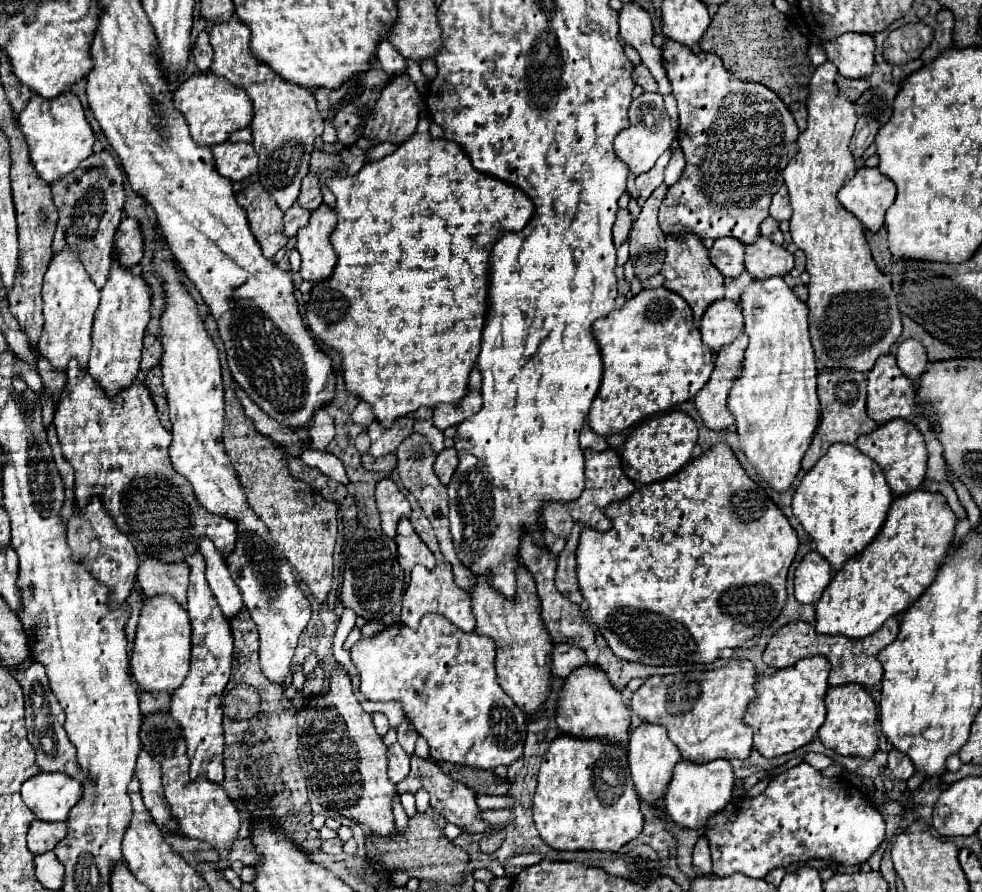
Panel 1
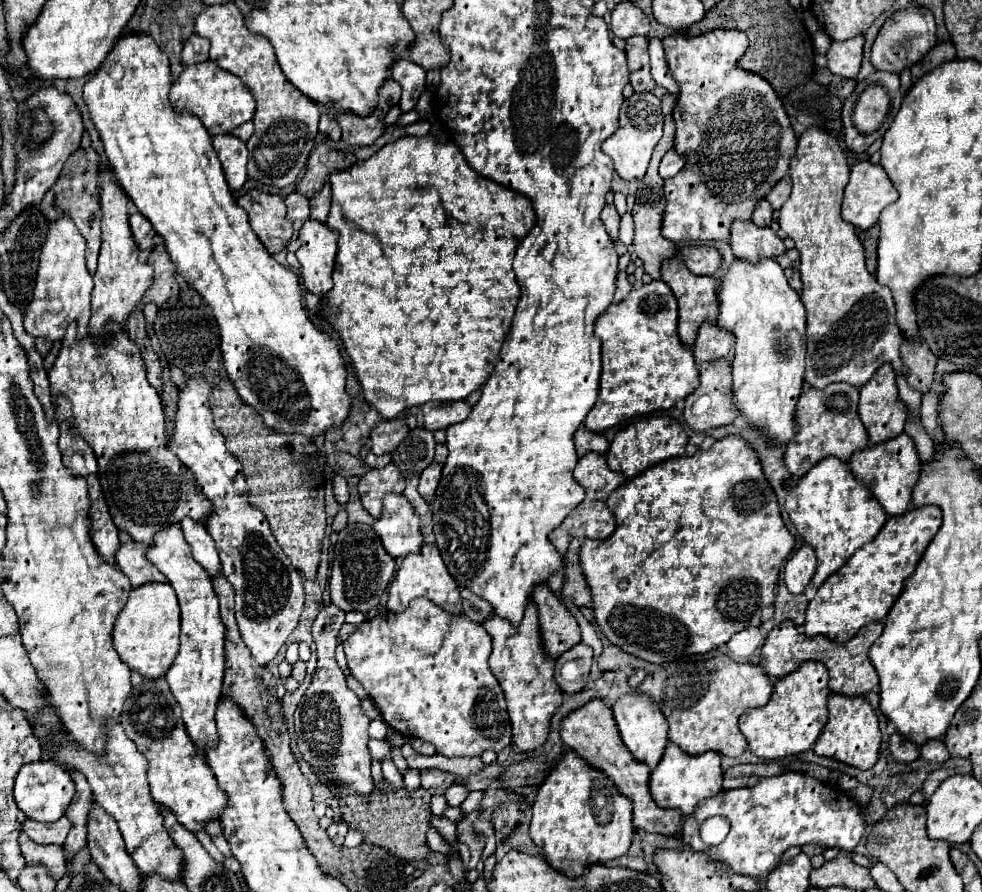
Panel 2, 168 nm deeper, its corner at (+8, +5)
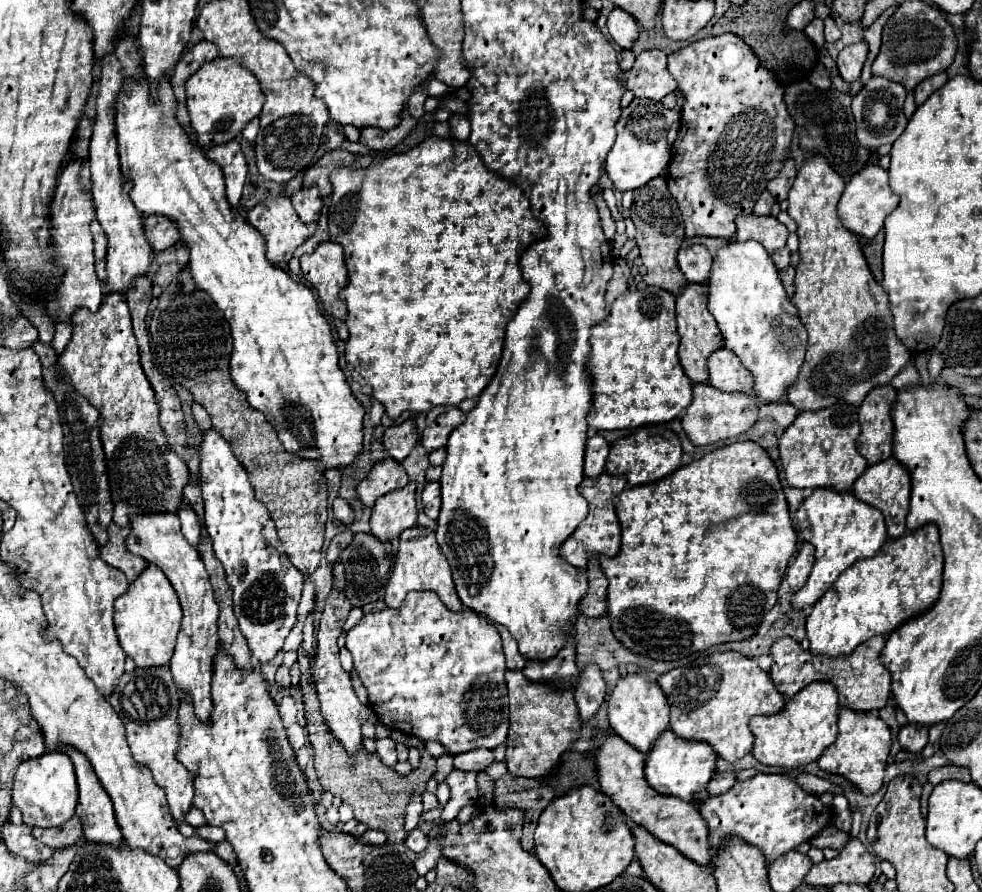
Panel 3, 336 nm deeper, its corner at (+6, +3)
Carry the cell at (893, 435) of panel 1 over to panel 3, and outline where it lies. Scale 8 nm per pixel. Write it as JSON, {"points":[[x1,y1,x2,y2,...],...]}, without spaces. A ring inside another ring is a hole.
{"points":[[887,458,883,462,877,462,869,466,853,484,853,494,857,494,859,500,879,508,885,516,887,522,887,532,889,538,899,538,901,534,907,532,905,526,905,516,909,512,909,496,911,496,911,474,909,470,897,460,897,458]]}

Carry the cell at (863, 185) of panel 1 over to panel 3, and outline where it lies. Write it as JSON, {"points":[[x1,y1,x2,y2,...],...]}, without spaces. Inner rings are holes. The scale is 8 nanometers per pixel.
{"points":[[865,166,861,172,853,174,849,184,845,186,837,212,839,212,839,220,847,230,851,230,857,236,875,238,875,234,883,228,885,216,889,216,893,208,897,208,897,204,899,204,899,196,893,194,889,188,887,170,883,170,881,166]]}

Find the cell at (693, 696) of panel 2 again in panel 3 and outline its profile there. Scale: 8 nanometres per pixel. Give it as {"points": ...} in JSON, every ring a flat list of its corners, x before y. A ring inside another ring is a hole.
{"points":[[739,652,699,656,691,666,661,674,657,684,671,706,671,730,683,740,707,742,727,762,737,762,751,752,753,734,749,730,749,718,753,714,775,714,785,704,785,696,773,686,769,674,755,660]]}

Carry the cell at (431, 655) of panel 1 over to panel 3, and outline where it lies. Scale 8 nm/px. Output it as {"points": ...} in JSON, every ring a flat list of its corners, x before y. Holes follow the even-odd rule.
{"points":[[409,592,401,608,397,608,397,610,385,608,381,612,365,614,363,620,355,628,351,628,347,632,347,644,345,646,347,646,347,650,353,656,355,672,359,674,363,686,367,688,371,708,375,710,379,722,385,724,389,730,399,730,399,732,403,732,407,736,417,736,417,738,421,738,425,742,427,740,435,740,435,742,443,744,443,748,451,756,457,756,457,754,463,754,463,752,469,752,469,750,475,750,475,748,481,748,481,746,493,750,493,748,497,748,499,744,503,744,507,740,507,730,509,730,509,702,507,702,507,684,505,684,505,678,503,678,503,672,505,672,505,654,503,654,503,648,501,648,501,636,499,636,499,632,491,624,485,622,485,618,481,618,473,610,465,608,461,612,453,612,433,592]]}

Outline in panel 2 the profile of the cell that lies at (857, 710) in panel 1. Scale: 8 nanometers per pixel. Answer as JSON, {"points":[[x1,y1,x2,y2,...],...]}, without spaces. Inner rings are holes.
{"points":[[839,694,829,696,829,722,819,740,815,742,815,754,817,756,827,756,837,762,855,766,859,770,869,770,875,766,879,758,879,748,881,748,881,730,879,730,879,720,871,704,863,698,845,698]]}

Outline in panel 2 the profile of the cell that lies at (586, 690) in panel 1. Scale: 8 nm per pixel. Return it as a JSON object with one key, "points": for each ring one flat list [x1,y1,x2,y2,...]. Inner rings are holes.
{"points":[[591,700,589,704,585,704,583,708,571,712,563,722,561,722,561,738,563,742,577,752,577,756,581,756,589,766,599,768,601,772,605,772,613,784,617,784,615,788,627,796,633,802,633,826,637,830,645,830,645,832,657,832,663,836,673,836,679,838,681,826,683,826,683,812,675,812,675,810,663,810,651,796,649,792,649,768,647,764,639,764,631,752,627,750,627,746,623,744,613,712,607,706,605,700]]}

